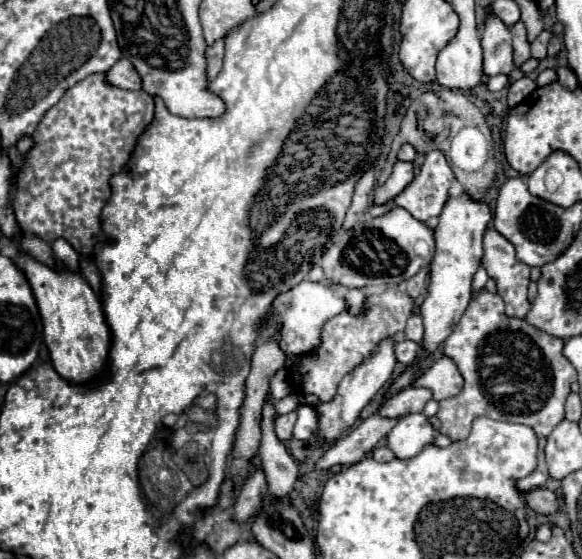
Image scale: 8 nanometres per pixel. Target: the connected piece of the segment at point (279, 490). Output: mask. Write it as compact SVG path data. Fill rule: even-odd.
M266 401L262 411L262 441L260 441L260 461L268 479L268 489L274 497L284 499L298 477L298 463L292 459L282 441L274 433L274 407Z

